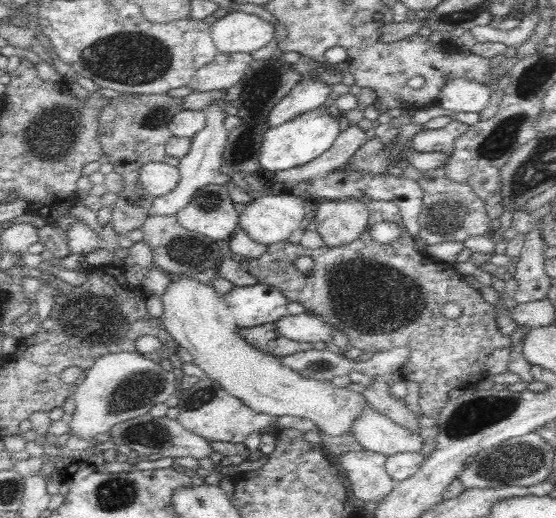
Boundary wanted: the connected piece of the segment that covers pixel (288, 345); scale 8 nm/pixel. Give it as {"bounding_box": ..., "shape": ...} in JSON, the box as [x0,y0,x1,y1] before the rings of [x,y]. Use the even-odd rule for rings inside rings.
{"bounding_box":[237,324,313,359],"shape":[[[265,324],[257,327],[238,328],[237,332],[243,336],[245,342],[257,350],[276,357],[277,359],[296,354],[298,351],[309,351],[313,346],[308,343],[291,341],[279,336],[273,328],[273,324]]]}

